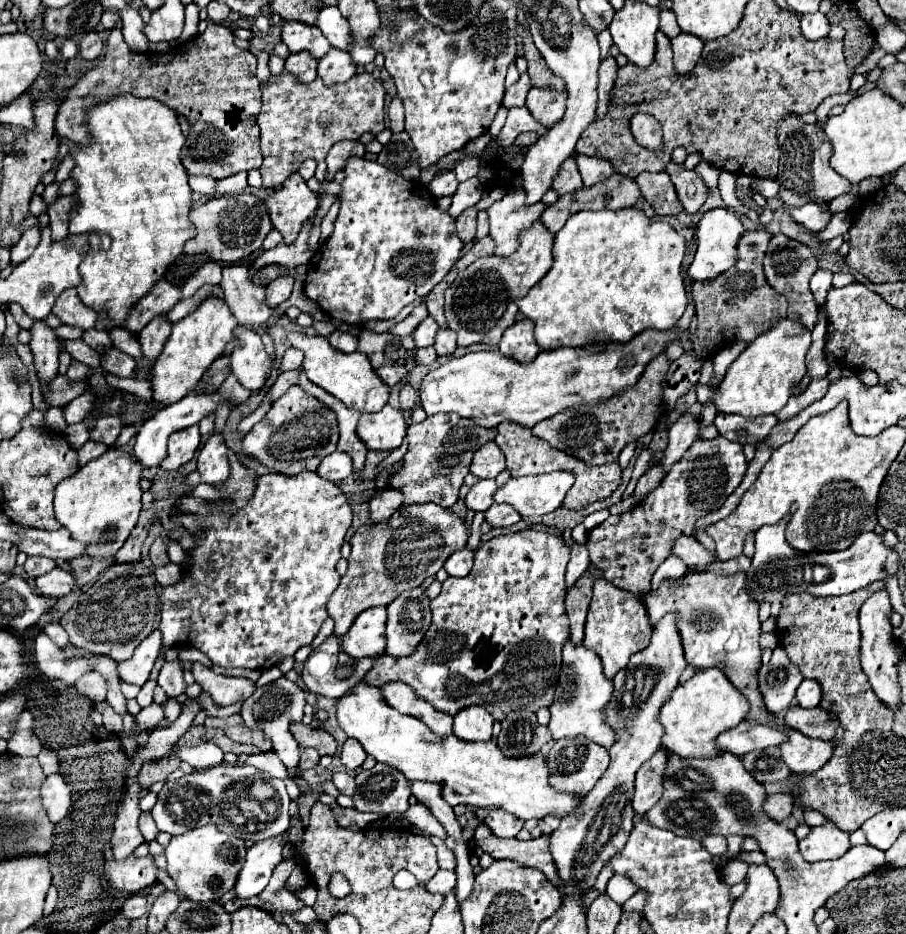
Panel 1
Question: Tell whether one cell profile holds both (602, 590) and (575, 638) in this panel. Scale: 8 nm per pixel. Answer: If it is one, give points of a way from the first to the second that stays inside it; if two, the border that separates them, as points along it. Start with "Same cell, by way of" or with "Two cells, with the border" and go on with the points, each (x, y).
Two cells, with the border (582, 645), (587, 612), (592, 598), (593, 582), (596, 579), (599, 579), (600, 577)

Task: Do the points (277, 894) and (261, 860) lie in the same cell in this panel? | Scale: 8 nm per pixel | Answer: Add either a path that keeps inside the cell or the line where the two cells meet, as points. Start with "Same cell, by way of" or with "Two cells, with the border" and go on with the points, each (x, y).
Two cells, with the border (235, 898), (249, 899), (261, 894), (267, 887), (281, 859)

